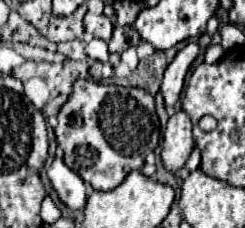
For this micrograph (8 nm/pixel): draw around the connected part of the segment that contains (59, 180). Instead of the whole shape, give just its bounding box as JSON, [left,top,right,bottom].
[48,156,86,210]

